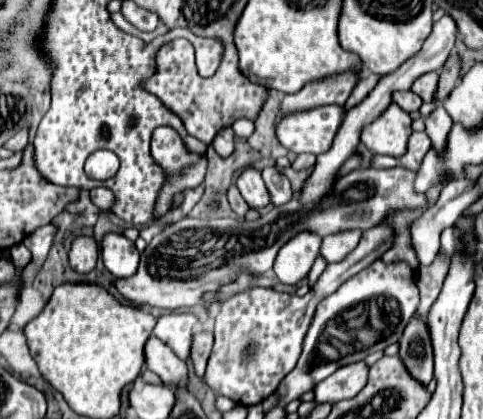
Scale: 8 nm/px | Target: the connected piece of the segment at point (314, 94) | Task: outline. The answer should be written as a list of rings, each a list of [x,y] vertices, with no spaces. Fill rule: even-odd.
[[[342,73],[342,75],[322,79],[322,81],[308,83],[302,91],[284,95],[278,109],[278,119],[294,111],[310,111],[322,105],[344,105],[356,81],[358,81],[358,75]]]

